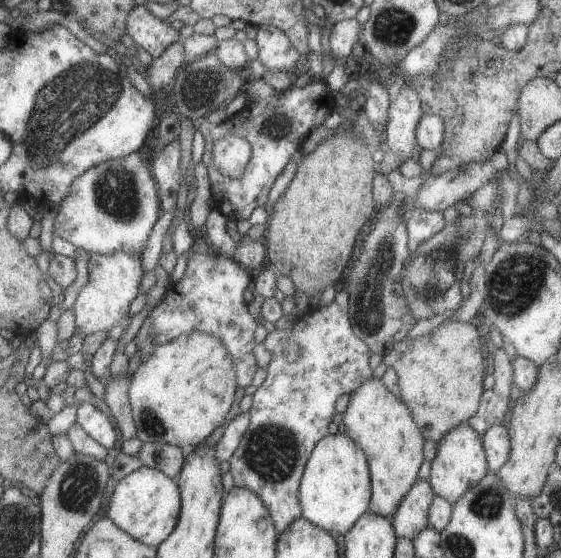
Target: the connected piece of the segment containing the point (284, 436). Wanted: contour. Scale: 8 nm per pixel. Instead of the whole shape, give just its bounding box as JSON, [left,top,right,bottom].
[229,291,372,533]

